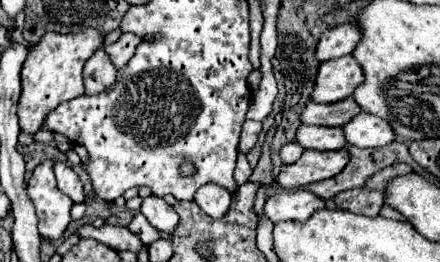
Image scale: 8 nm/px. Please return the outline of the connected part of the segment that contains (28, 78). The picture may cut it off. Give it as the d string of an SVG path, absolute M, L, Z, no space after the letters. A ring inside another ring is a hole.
M87 28L79 34L45 34L33 50L29 50L25 66L21 68L21 98L19 98L19 124L21 132L35 134L43 128L45 116L57 108L57 104L73 100L83 94L83 64L89 56L103 46L103 34L95 28Z

